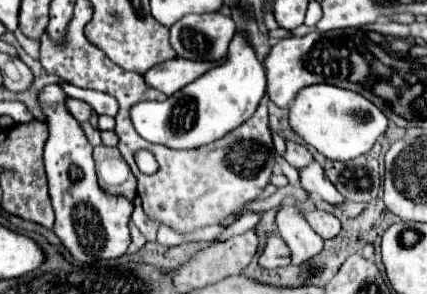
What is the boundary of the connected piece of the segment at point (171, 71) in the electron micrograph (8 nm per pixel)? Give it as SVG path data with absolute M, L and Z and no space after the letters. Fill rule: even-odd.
M177 56L173 60L167 60L167 62L151 68L145 74L145 82L151 88L157 88L163 94L171 96L177 90L181 90L183 86L187 86L189 82L193 82L195 78L203 76L205 70L215 68L215 66L223 64L223 62L225 62L225 58L219 60L219 62L187 62L185 58Z

